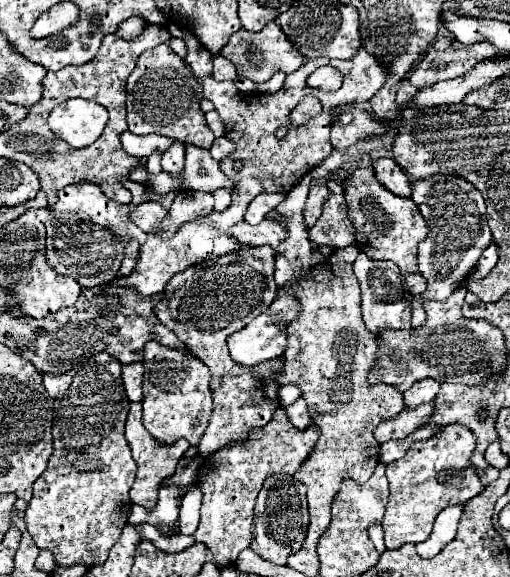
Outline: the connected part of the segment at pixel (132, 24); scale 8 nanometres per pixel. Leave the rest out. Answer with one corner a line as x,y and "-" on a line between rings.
129,18
127,22
121,22
121,24
119,24
119,28
117,28
115,34
121,36
121,38
125,38
125,40
127,40
127,38
131,40
133,36
137,36
137,34
143,32
143,26
145,26
145,24
141,22
141,18

